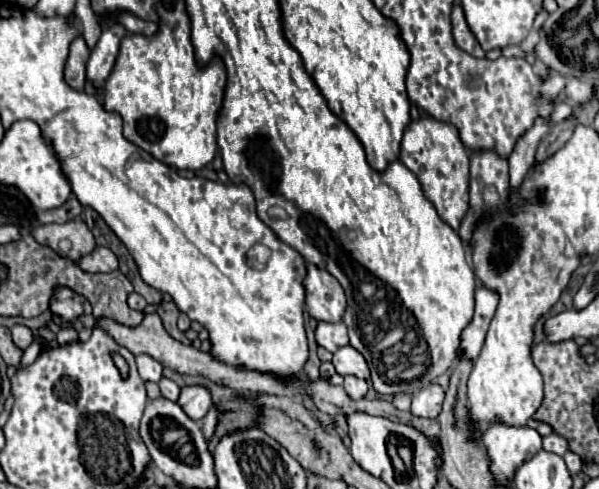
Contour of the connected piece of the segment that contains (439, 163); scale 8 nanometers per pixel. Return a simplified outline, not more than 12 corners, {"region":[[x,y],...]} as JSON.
{"region":[[411,121],[399,159],[455,231],[469,153],[455,125]]}

